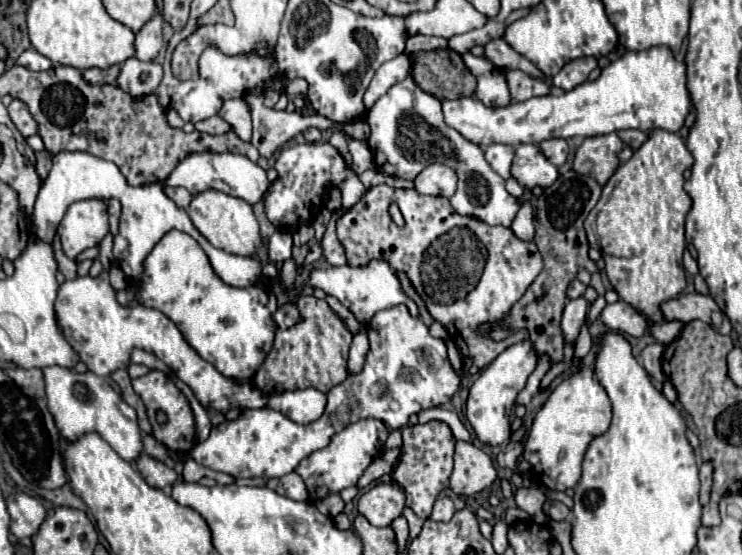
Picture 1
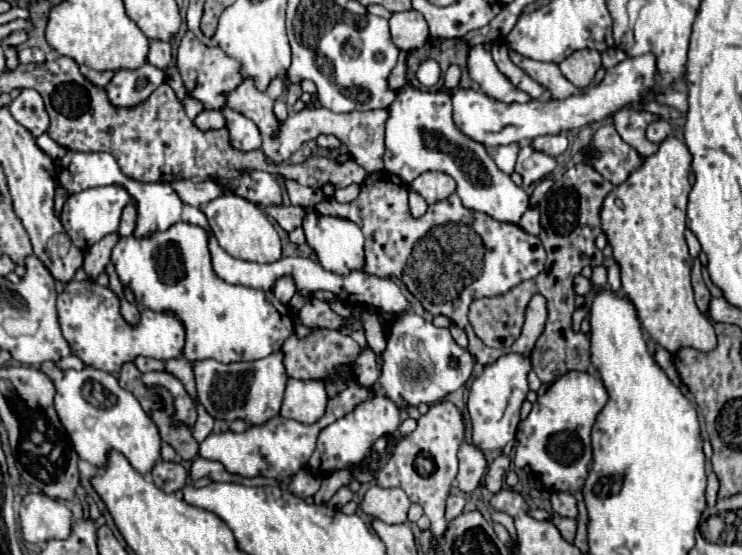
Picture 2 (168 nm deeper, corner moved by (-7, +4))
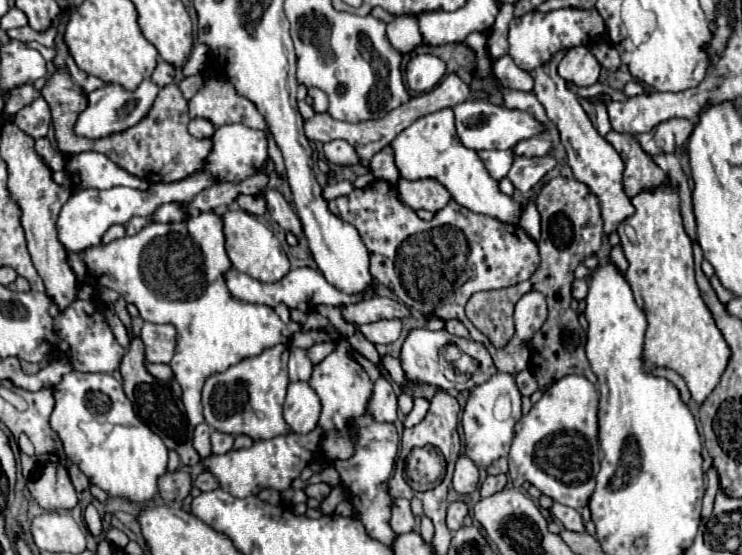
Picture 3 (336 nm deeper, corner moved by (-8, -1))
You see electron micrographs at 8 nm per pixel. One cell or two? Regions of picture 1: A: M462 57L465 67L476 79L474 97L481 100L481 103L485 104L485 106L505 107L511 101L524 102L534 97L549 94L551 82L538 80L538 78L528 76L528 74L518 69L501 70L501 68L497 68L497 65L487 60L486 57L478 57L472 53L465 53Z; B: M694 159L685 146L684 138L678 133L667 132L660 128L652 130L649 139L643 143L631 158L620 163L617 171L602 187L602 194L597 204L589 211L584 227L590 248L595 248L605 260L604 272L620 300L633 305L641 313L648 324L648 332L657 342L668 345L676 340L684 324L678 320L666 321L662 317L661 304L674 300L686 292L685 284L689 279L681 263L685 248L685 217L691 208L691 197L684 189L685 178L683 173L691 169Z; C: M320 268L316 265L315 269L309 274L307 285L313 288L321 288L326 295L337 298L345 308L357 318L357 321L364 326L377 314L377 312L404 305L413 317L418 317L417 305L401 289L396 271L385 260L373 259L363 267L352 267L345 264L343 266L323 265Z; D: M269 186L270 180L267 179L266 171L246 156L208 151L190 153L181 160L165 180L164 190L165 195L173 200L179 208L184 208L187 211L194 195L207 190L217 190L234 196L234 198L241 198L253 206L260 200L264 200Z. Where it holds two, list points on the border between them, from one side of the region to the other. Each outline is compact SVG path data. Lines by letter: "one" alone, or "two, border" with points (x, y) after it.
A: two, border (504, 71), (504, 78), (512, 100)
B: one
C: one
D: two, border (164, 185), (180, 185), (193, 195)

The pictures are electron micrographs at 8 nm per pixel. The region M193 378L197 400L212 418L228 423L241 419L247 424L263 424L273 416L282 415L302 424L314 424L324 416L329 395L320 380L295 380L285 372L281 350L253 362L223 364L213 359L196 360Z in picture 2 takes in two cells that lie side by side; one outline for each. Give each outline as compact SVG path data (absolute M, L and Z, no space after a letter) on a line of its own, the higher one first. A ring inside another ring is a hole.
M281 350L253 362L223 364L213 359L196 360L193 363L193 378L197 400L200 400L212 418L226 420L228 423L241 419L249 425L263 424L279 415L289 380Z
M287 380L279 415L302 424L314 424L324 416L329 395L320 380Z

